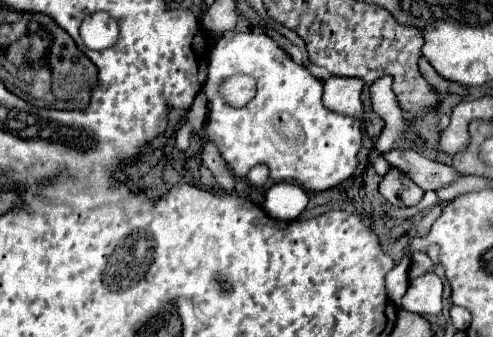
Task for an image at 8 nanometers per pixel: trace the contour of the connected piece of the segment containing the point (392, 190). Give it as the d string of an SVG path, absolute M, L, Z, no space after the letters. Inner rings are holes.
M393 168L387 176L383 176L379 192L395 206L395 208L409 208L419 204L423 198L423 190L409 180L401 170Z

